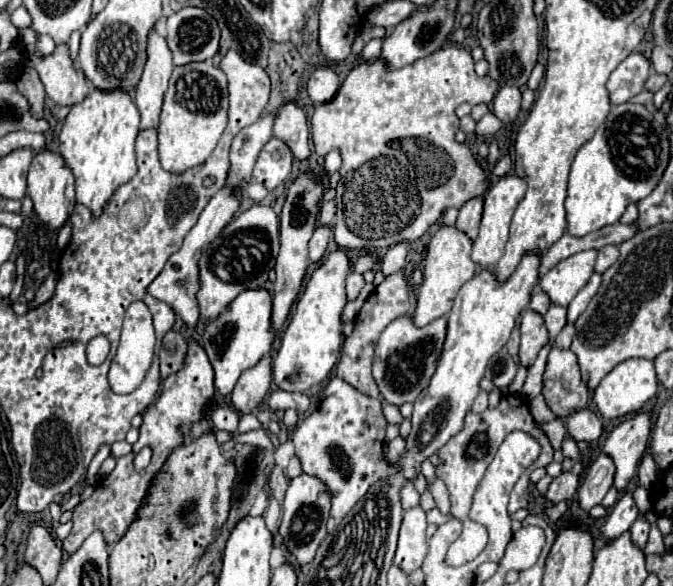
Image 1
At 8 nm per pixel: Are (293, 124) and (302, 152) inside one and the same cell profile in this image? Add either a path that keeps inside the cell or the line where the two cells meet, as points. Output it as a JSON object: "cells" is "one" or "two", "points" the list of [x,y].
{"cells":"one","points":[[296,148]]}

